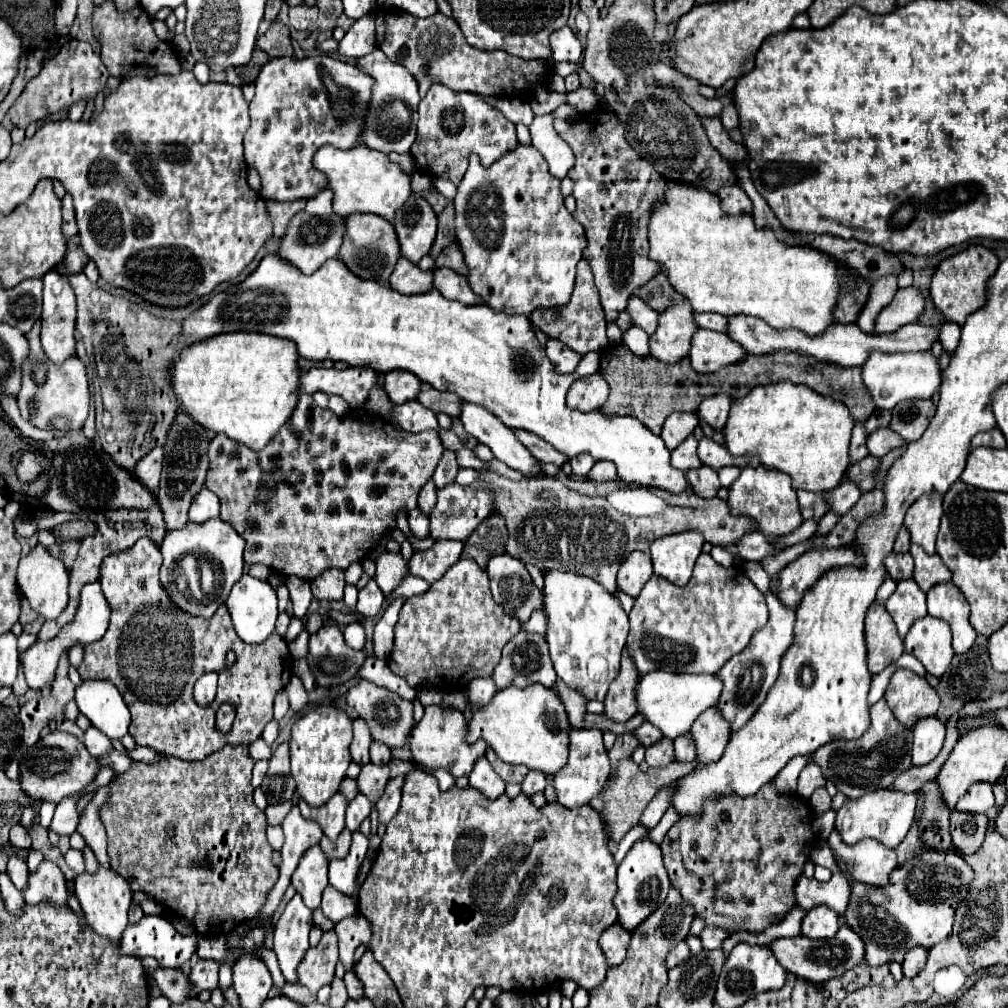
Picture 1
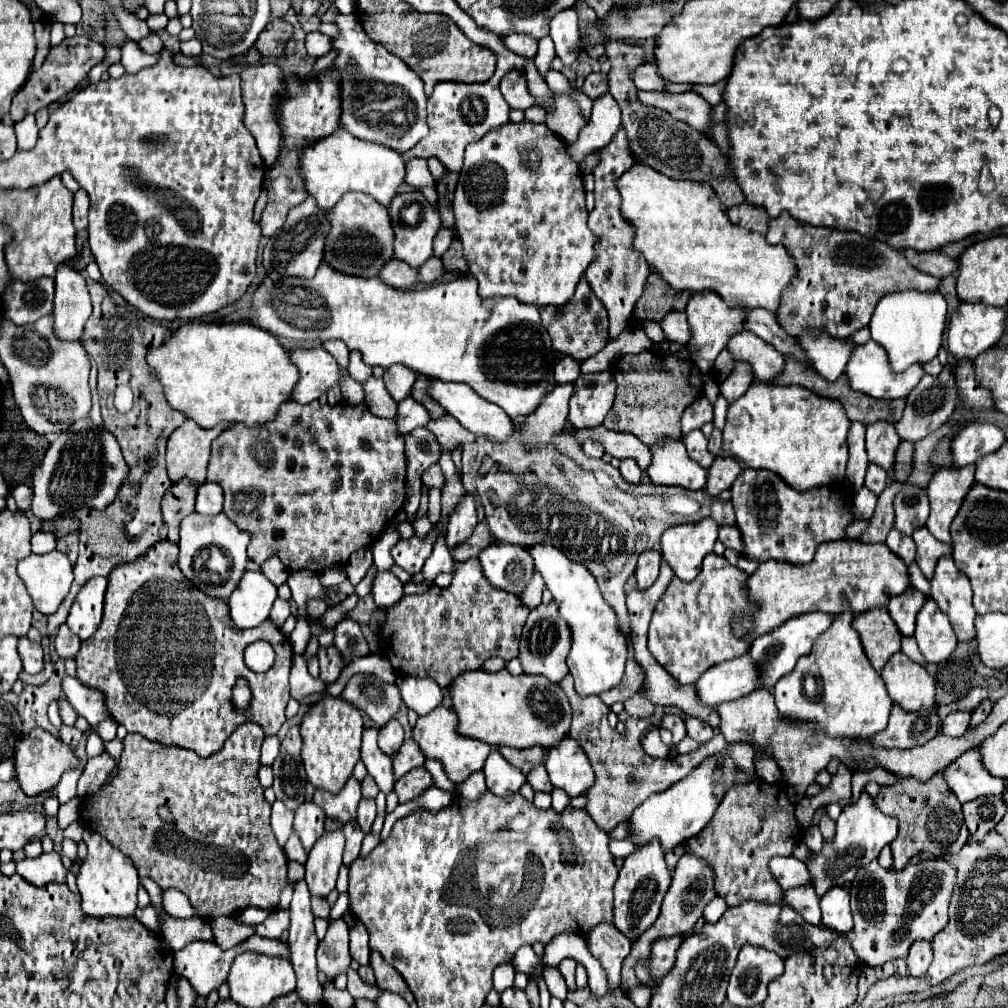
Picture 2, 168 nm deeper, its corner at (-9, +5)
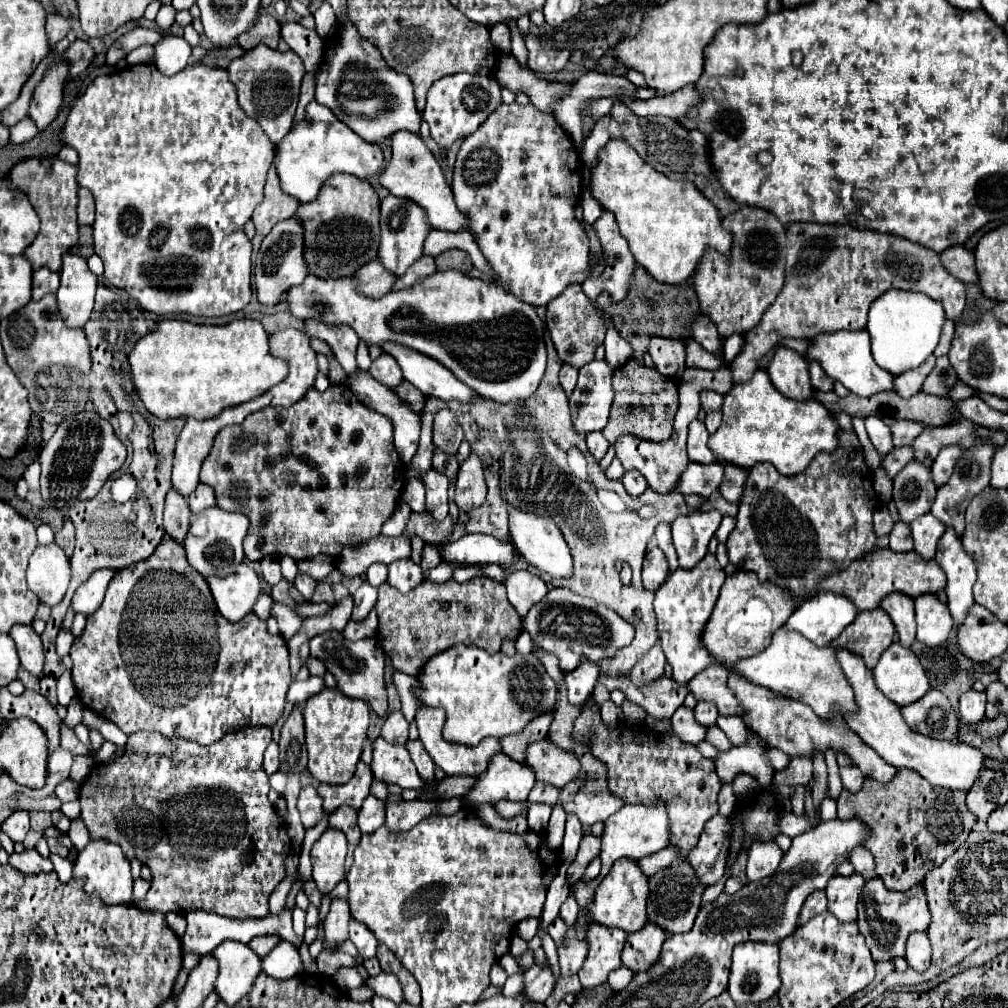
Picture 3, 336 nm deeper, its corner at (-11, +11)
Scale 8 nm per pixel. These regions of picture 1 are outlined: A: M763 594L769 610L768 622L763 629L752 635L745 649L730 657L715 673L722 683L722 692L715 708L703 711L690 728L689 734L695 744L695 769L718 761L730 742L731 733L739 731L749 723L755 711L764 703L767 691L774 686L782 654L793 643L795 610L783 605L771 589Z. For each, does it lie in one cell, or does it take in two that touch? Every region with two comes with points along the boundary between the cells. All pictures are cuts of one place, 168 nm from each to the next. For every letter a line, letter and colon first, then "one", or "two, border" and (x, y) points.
A: two, border (715, 708), (727, 722), (731, 732)

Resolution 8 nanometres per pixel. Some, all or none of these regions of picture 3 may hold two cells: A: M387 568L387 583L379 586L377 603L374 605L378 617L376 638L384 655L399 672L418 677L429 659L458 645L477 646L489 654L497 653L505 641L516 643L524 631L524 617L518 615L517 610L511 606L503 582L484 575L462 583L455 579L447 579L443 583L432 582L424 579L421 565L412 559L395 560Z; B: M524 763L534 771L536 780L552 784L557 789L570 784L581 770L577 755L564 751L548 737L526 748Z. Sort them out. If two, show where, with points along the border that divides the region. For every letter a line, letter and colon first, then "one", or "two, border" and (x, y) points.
A: two, border (423, 578), (415, 587), (407, 592), (400, 592), (387, 583)
B: one

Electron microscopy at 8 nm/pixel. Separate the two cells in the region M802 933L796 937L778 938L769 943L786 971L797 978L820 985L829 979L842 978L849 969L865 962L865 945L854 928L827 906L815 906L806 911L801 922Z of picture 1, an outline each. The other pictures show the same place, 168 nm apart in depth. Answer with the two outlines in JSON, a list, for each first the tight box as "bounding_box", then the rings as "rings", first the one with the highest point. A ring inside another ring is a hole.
[{"bounding_box":[801,906,844,940],"rings":[[[815,906],[806,911],[801,922],[801,935],[813,940],[834,938],[839,927],[844,923],[842,917],[827,906]]]},{"bounding_box":[769,923,865,985],"rings":[[[843,923],[834,938],[828,940],[813,940],[802,935],[791,938],[778,938],[769,943],[778,961],[786,971],[797,978],[820,985],[829,979],[842,978],[849,969],[858,967],[865,962],[865,945],[854,928]]]}]

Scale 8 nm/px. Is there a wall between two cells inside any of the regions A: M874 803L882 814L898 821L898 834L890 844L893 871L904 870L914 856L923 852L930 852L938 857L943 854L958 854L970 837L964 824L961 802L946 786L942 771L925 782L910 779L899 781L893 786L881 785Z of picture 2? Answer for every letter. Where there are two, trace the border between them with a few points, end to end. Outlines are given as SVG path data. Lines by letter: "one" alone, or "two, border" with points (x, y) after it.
A: one

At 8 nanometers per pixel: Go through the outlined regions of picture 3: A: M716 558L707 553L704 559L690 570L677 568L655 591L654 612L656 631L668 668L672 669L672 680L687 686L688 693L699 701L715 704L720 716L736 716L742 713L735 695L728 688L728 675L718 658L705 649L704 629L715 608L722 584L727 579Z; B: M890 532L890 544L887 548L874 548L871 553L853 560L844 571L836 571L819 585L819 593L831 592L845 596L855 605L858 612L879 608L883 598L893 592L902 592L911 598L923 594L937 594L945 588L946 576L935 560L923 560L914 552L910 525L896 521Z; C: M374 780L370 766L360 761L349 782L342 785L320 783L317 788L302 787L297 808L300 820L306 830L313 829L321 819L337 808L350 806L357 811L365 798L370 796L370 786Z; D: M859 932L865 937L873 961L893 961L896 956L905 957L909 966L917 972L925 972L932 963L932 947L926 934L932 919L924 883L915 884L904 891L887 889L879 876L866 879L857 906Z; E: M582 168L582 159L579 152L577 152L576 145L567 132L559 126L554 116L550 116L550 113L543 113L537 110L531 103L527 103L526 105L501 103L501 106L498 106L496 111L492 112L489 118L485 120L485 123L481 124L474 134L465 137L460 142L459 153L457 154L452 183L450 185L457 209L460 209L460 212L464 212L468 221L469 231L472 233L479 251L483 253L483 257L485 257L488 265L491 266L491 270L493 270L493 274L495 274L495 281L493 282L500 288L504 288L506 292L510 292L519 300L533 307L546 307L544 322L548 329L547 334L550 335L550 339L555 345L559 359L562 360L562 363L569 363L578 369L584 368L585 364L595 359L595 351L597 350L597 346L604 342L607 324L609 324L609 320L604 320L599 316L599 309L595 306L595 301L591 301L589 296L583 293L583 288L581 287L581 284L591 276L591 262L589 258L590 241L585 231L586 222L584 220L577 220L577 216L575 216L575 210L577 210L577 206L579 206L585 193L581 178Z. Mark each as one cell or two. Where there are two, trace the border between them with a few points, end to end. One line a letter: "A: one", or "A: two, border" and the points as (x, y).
A: two, border (718, 664), (705, 667), (686, 685)
B: two, border (887, 547), (892, 551), (913, 551)
C: two, border (317, 788), (317, 793), (321, 798), (322, 810), (326, 815)
D: two, border (925, 933), (923, 931), (915, 931), (907, 938), (905, 956)
E: two, border (580, 284), (576, 282), (571, 283), (546, 306)

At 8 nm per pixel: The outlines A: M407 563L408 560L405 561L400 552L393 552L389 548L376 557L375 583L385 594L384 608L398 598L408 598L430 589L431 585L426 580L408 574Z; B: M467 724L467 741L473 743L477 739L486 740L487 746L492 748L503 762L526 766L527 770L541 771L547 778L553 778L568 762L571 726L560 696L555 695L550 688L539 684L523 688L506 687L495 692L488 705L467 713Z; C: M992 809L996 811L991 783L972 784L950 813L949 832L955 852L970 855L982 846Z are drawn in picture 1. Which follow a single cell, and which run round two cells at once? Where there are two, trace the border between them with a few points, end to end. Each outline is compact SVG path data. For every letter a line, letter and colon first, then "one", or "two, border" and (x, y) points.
A: two, border (407, 575), (391, 591), (385, 594)
B: one
C: two, border (955, 810), (982, 813), (989, 816)

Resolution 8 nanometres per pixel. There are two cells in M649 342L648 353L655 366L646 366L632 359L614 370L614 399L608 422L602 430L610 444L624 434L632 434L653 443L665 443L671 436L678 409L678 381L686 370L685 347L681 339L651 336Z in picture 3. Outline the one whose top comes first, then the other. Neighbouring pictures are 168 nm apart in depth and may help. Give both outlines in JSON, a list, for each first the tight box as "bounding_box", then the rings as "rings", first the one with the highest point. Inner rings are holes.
[{"bounding_box":[648,336,686,380],"rings":[[[651,336],[649,342],[648,353],[658,371],[680,380],[686,370],[685,347],[681,339]]]},{"bounding_box":[603,359,678,444],"rings":[[[637,359],[629,360],[614,370],[612,386],[614,399],[603,436],[614,444],[624,434],[632,434],[653,443],[665,443],[674,428],[678,409],[678,379],[667,377],[655,366],[646,366]]]}]

